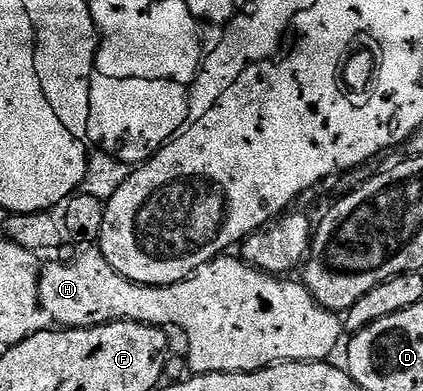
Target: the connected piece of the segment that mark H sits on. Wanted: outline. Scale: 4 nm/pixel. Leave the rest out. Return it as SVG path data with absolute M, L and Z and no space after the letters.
M83 250L80 252L83 252L80 254L79 257L76 258L76 260L71 260L68 262L68 264L47 264L44 263L42 265L40 274L39 274L39 306L40 309L44 313L47 312L49 315L52 316L53 319L56 320L56 325L62 326L64 329L68 328L96 328L99 324L111 324L114 320L132 320L134 324L153 324L156 325L164 330L170 329L170 324L172 324L175 328L180 328L181 331L184 332L185 335L187 335L187 352L185 351L185 359L187 362L187 367L190 369L192 373L195 374L202 374L205 372L256 372L257 370L261 370L262 368L269 368L273 364L281 364L284 362L323 362L328 359L327 356L330 354L331 351L334 350L335 347L339 344L339 339L342 338L342 336L345 336L345 324L342 319L336 313L331 312L327 308L322 308L322 306L319 305L318 302L315 301L313 298L313 294L309 294L309 290L307 287L302 284L302 282L296 282L295 284L293 281L291 281L291 278L280 278L278 275L275 274L268 274L260 269L252 268L250 264L244 262L242 259L236 258L234 260L233 257L231 257L231 254L224 254L222 256L216 256L214 260L209 261L208 264L202 264L201 267L198 268L197 271L192 272L190 276L187 277L186 280L182 280L181 282L177 282L176 284L138 284L137 282L133 282L129 278L125 278L121 274L117 274L117 270L113 270L113 266L109 266L109 262L107 261L104 256L98 252L98 250L91 250L91 252L85 252L89 250Z

